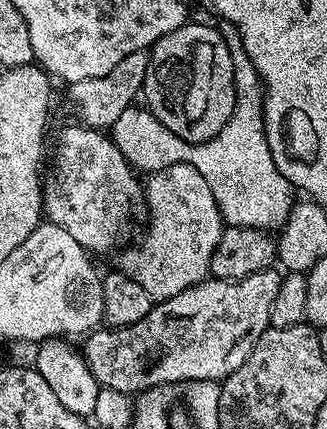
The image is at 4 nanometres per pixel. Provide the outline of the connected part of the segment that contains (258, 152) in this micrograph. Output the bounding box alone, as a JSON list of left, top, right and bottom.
[110,21,294,230]

